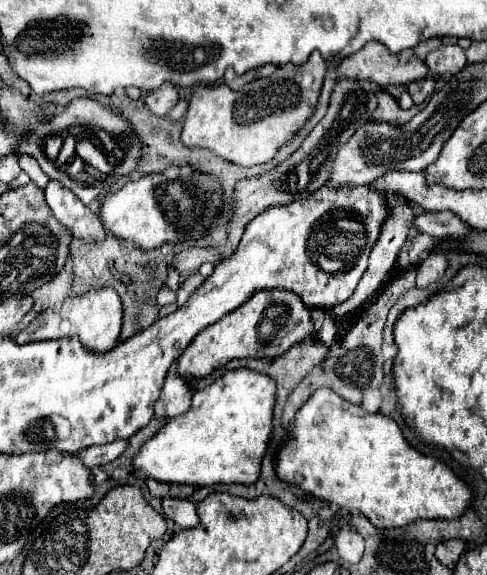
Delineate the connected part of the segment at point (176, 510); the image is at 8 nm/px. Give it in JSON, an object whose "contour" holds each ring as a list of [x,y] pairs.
{"contour":[[[163,498],[163,512],[167,518],[171,518],[177,526],[183,530],[189,530],[199,524],[195,504],[191,500],[179,500],[179,498]]]}

